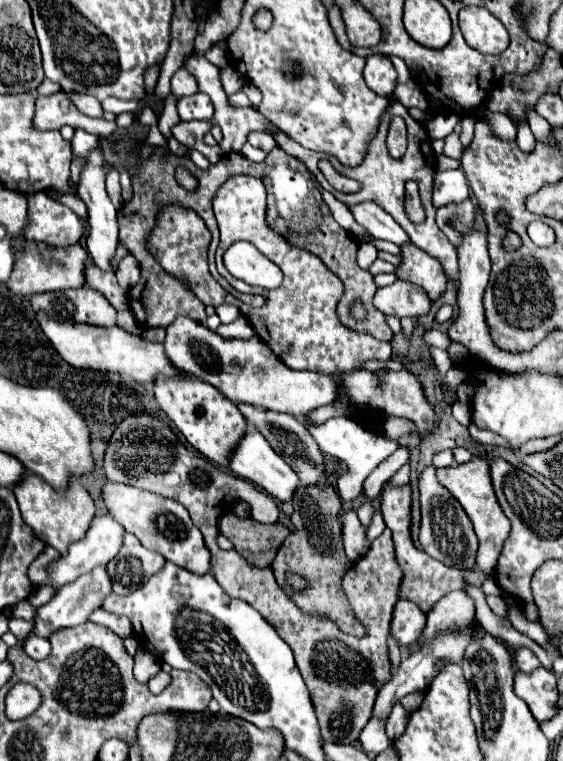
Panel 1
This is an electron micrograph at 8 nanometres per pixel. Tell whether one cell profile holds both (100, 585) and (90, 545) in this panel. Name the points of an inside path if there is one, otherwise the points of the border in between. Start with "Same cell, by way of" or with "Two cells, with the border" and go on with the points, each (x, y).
Two cells, with the border (57, 591), (64, 588), (67, 584), (72, 584), (77, 578), (84, 576), (87, 572), (92, 572), (97, 566), (106, 565)

